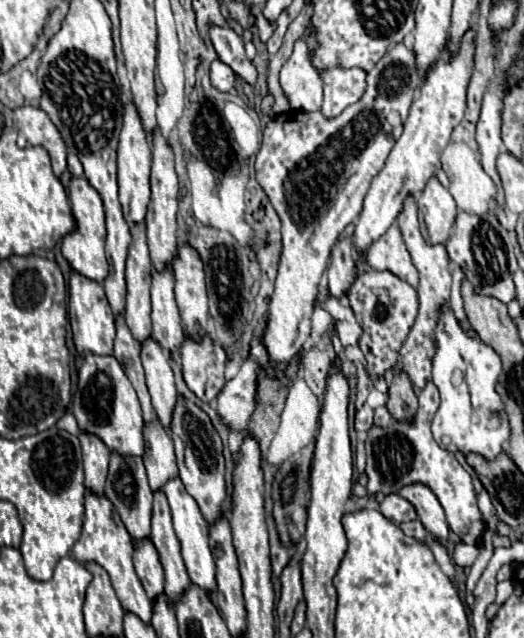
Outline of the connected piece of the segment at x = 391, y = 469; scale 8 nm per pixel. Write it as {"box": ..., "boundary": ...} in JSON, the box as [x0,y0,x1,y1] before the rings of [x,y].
{"box":[366,380,484,544],"boundary":[[[432,380],[426,382],[424,388],[418,390],[418,410],[412,420],[394,420],[390,426],[380,428],[372,426],[366,438],[366,496],[372,500],[378,494],[398,494],[404,486],[410,484],[426,484],[446,512],[446,520],[450,530],[468,544],[478,544],[484,534],[484,518],[478,510],[476,490],[472,484],[472,476],[460,466],[454,454],[442,450],[430,432],[430,422],[438,410],[440,394]]]}

